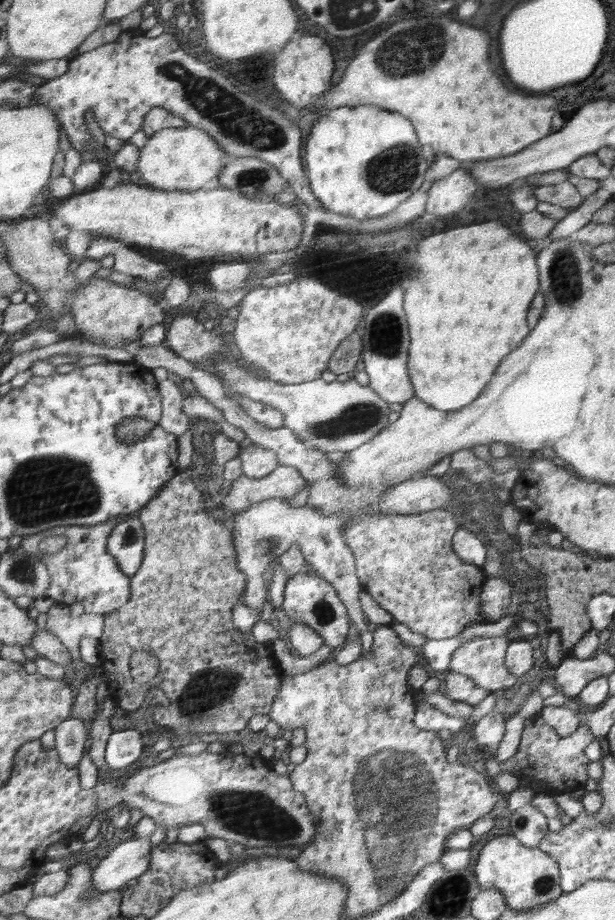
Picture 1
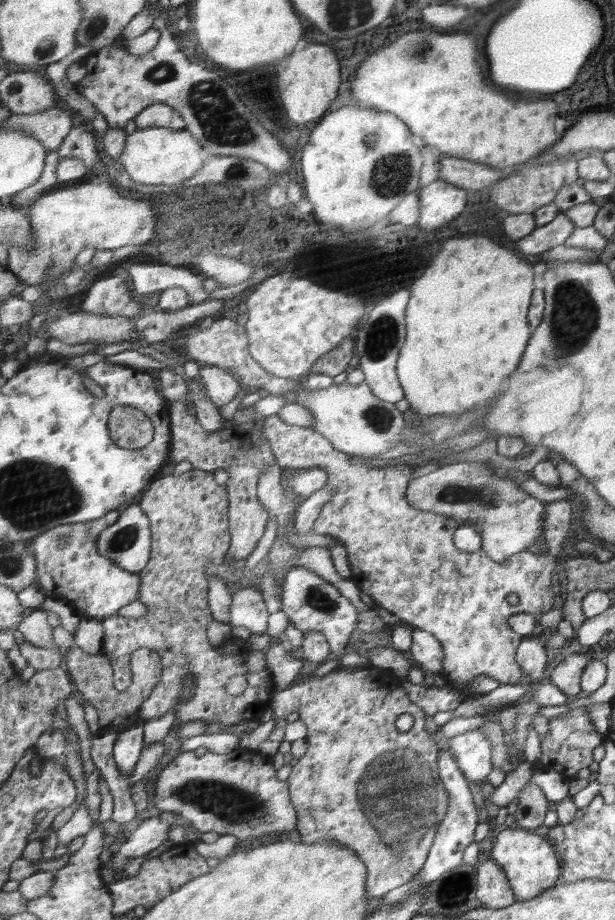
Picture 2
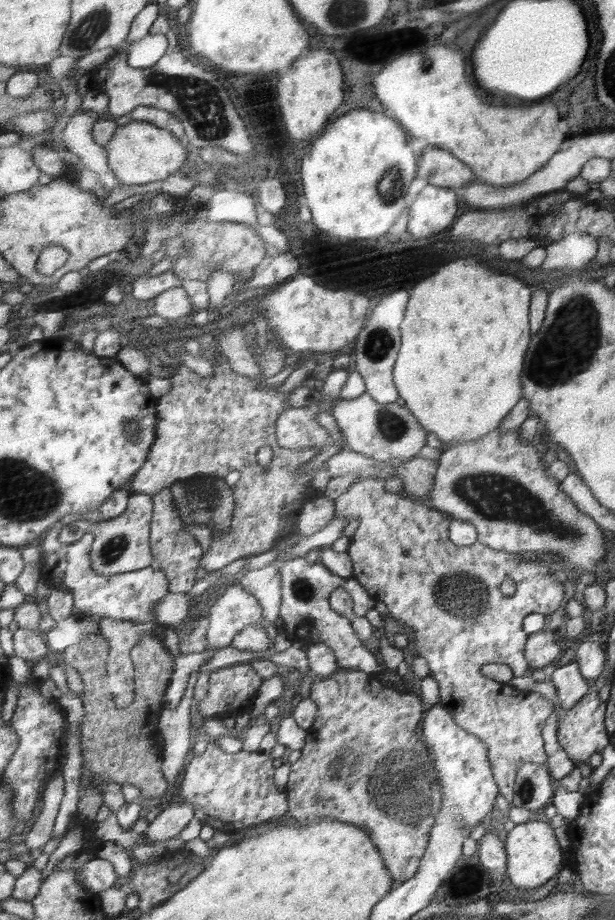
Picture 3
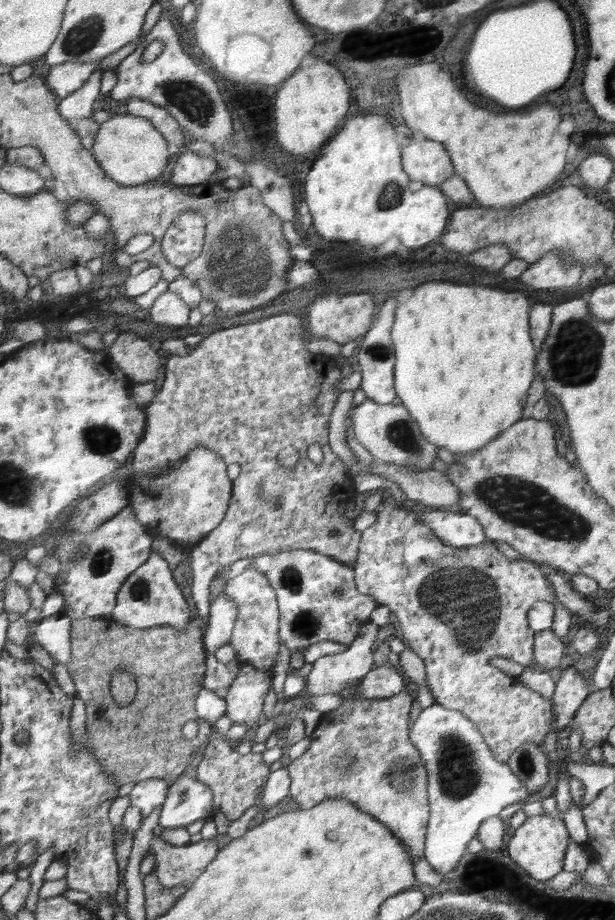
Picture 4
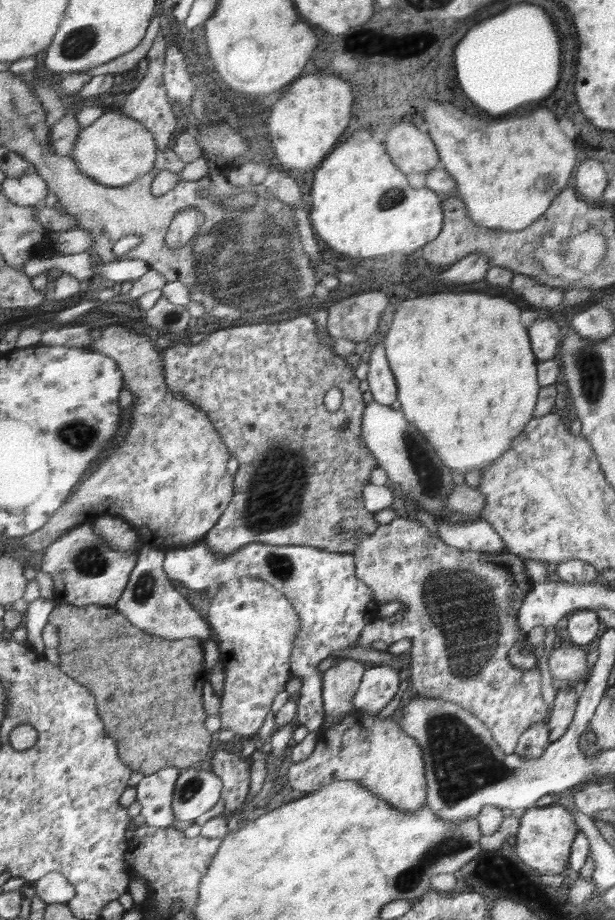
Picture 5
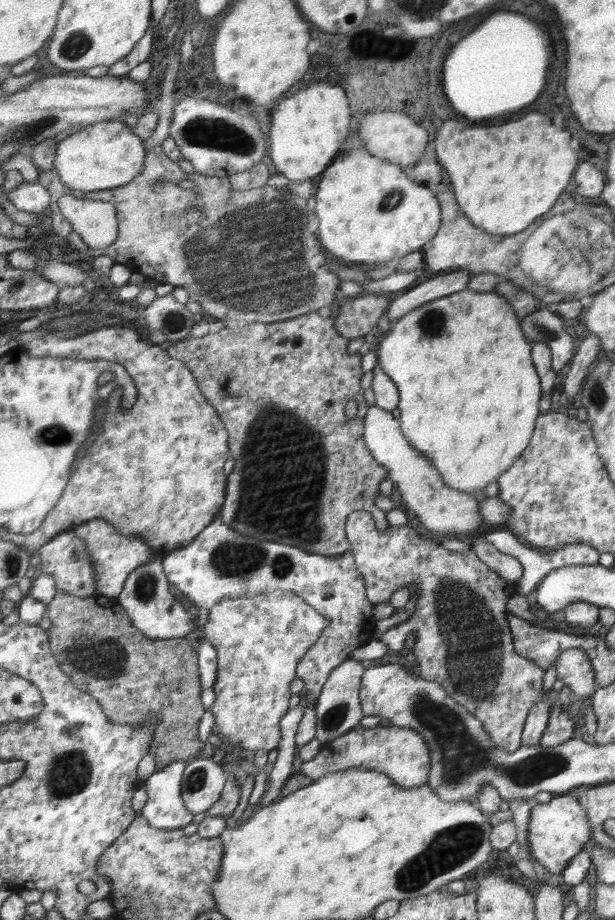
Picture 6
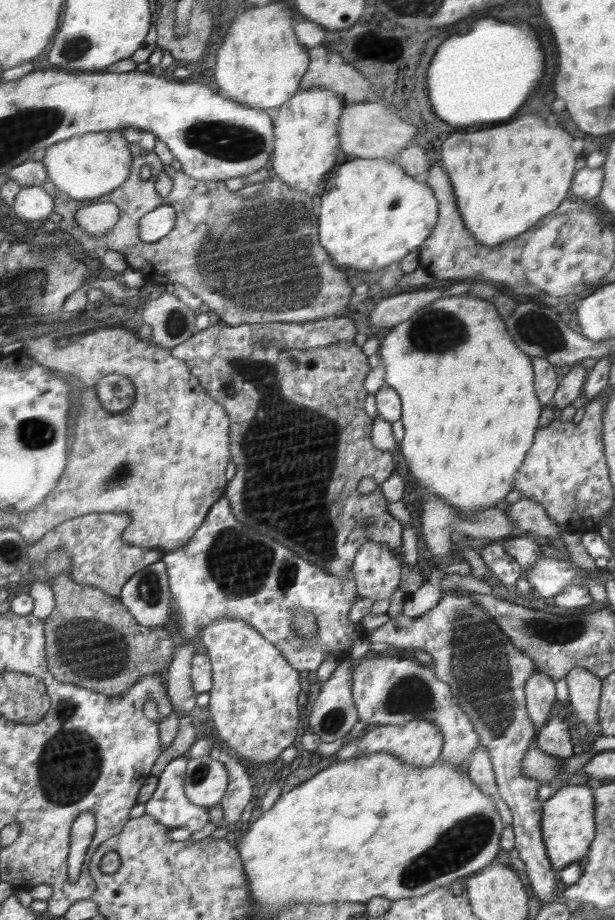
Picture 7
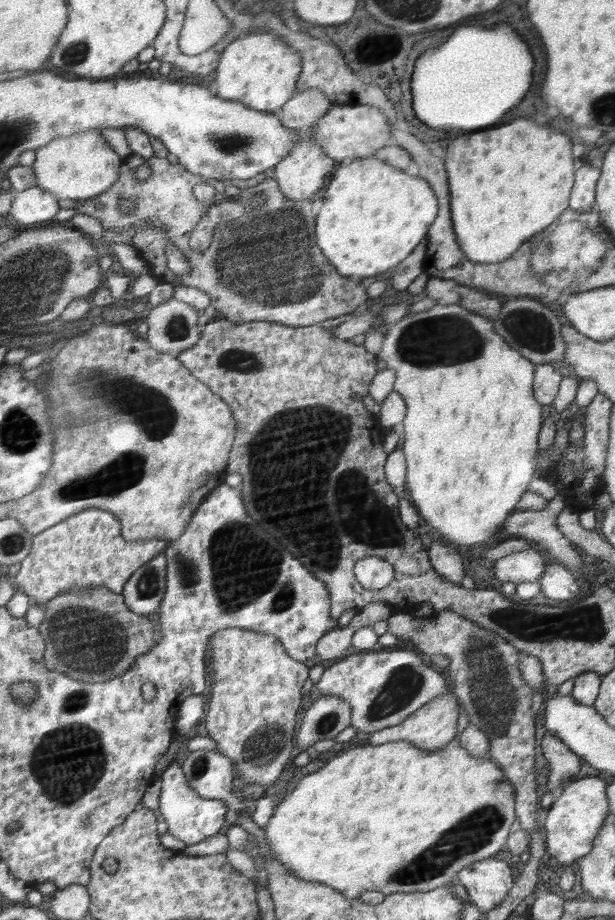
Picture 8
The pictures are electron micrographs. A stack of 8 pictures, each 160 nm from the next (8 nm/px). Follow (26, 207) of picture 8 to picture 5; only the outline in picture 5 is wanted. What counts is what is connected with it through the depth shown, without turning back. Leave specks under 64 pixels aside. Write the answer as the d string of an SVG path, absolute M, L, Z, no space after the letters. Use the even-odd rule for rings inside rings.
M36 171L22 178L7 177L2 185L12 201L27 207L42 206L51 192L49 181Z

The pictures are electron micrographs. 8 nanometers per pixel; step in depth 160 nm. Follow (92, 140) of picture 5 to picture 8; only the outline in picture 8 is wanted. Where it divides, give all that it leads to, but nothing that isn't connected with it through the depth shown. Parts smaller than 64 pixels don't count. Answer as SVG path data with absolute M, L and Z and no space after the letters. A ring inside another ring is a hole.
M99 130L83 132L74 136L56 139L37 151L34 163L39 186L57 194L60 199L84 200L96 198L109 190L120 178L122 160L106 142Z

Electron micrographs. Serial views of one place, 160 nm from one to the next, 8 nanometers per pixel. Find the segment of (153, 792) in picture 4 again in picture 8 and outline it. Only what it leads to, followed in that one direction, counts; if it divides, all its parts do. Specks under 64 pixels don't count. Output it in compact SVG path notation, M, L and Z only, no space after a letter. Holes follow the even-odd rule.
M177 762L167 765L161 777L158 812L168 825L168 833L191 845L198 844L198 842L206 840L208 836L220 832L220 828L224 826L226 805L228 805L224 800L202 797L194 788L190 787L184 769Z

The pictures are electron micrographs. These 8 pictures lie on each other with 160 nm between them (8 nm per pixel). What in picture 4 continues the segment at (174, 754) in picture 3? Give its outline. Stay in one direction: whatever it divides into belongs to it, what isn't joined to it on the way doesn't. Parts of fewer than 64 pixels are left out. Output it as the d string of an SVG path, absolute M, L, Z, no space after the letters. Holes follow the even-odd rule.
M220 593L218 598L211 601L209 619L204 632L204 647L207 655L214 654L218 648L230 642L236 617L237 604L226 594Z

